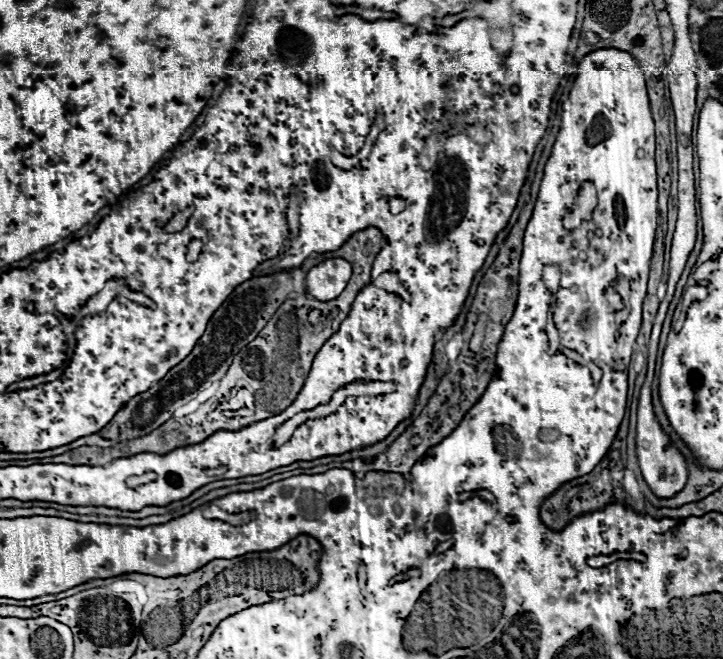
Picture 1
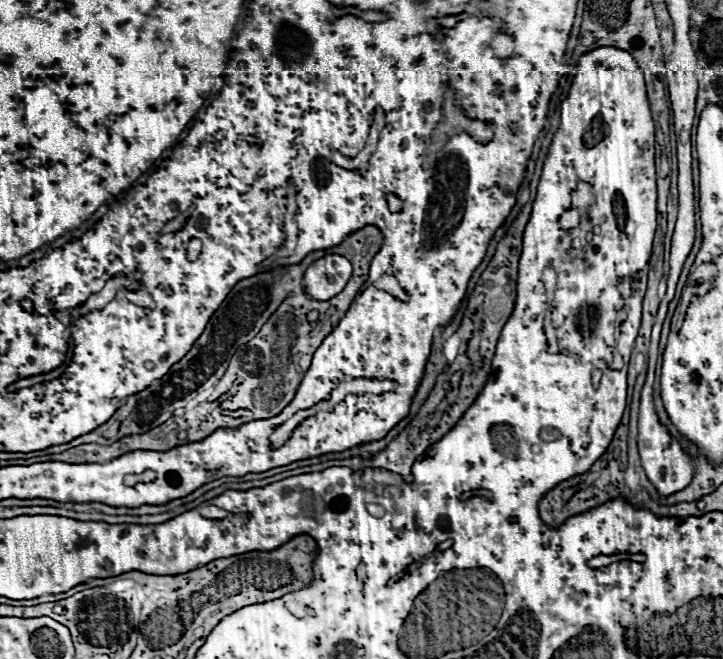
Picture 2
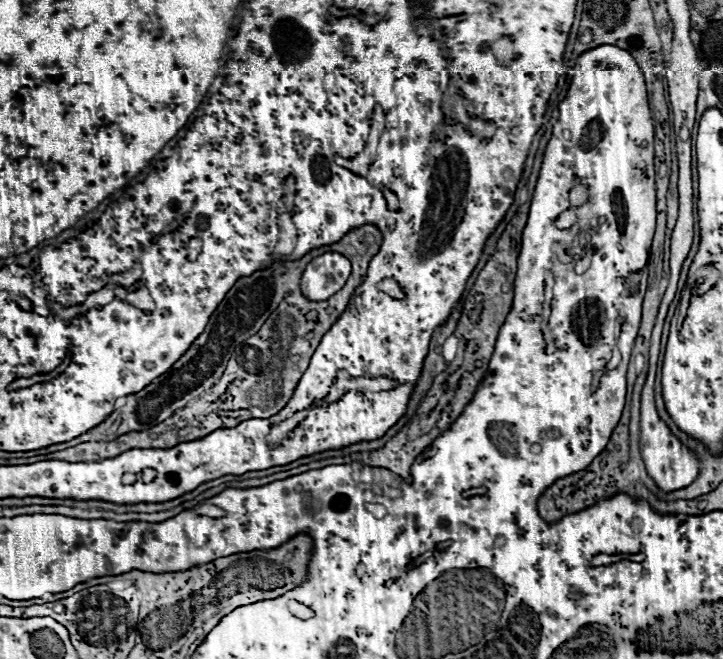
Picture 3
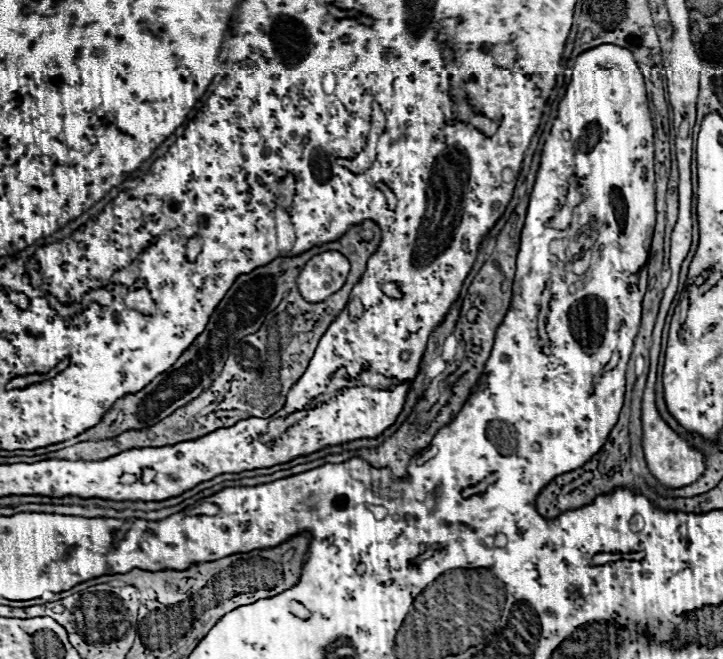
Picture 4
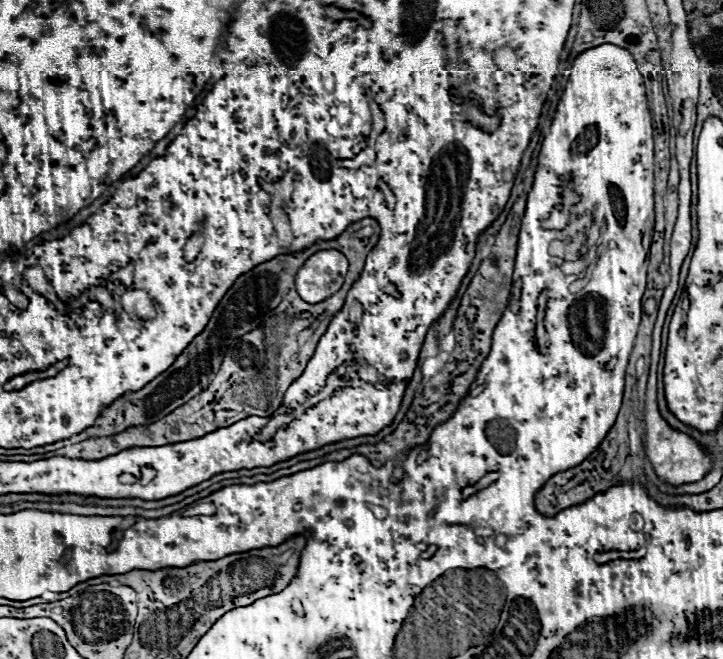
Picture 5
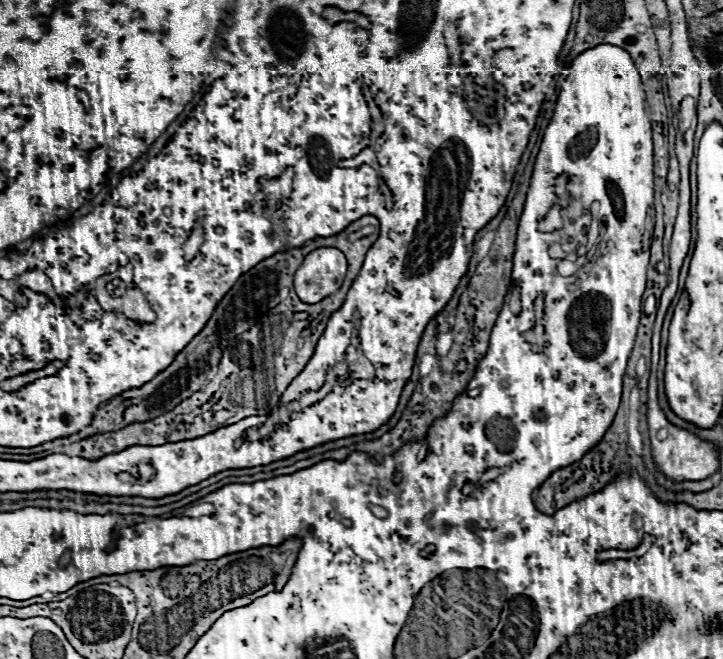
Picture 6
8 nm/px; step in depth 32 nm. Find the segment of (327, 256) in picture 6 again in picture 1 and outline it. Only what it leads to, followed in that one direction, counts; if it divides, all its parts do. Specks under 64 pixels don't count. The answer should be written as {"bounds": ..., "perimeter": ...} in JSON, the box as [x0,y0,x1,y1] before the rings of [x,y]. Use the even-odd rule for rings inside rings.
{"bounds":[306,258,352,300],"perimeter":[[[342,258],[324,260],[322,264],[308,272],[306,278],[308,294],[312,294],[316,300],[334,300],[346,288],[350,276],[352,276],[350,262]]]}

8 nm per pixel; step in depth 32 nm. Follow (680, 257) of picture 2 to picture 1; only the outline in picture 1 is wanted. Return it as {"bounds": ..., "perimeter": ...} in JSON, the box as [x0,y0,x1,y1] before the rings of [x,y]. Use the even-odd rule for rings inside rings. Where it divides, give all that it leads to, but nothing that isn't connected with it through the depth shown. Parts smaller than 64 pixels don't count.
{"bounds":[650,144,696,354],"perimeter":[[[678,144],[678,224],[676,224],[676,232],[674,232],[674,240],[672,240],[672,256],[670,256],[670,278],[668,278],[668,292],[666,292],[666,298],[662,300],[660,304],[660,310],[656,314],[656,322],[654,322],[654,328],[652,328],[652,340],[650,340],[650,352],[656,354],[656,348],[658,348],[658,336],[660,336],[660,328],[662,328],[662,322],[664,322],[664,316],[668,312],[668,304],[674,296],[674,288],[676,288],[676,282],[680,280],[682,272],[684,272],[684,266],[686,266],[686,260],[692,250],[694,250],[694,244],[696,244],[696,192],[694,192],[694,174],[692,174],[692,148],[691,146],[682,146]]]}

